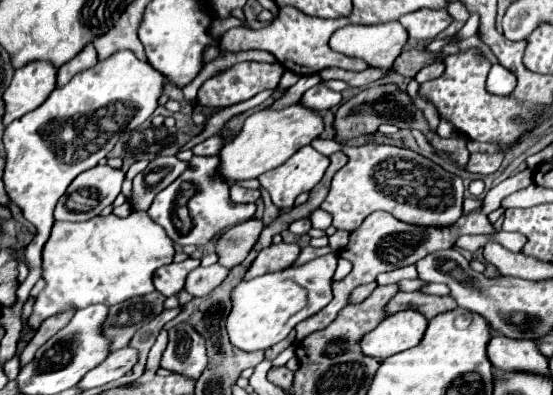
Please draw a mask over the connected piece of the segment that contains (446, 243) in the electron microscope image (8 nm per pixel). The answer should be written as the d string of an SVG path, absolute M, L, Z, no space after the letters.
M526 168L526 170L522 170L522 172L518 172L518 174L510 176L510 178L506 178L500 186L494 186L494 188L486 194L484 206L482 206L480 212L462 214L460 220L452 226L445 228L414 226L414 224L406 224L406 222L402 222L402 220L396 220L396 218L394 218L392 214L388 214L388 212L372 212L372 214L362 222L362 226L360 226L358 230L350 232L350 242L348 242L348 246L344 246L344 248L340 250L340 256L352 262L352 272L350 272L344 280L334 282L334 286L332 286L334 298L332 298L332 302L330 302L324 310L320 310L320 312L314 314L312 318L308 318L308 320L304 320L304 322L300 322L300 324L296 326L296 340L300 342L300 340L304 340L308 334L312 334L312 332L316 332L316 330L322 330L322 328L326 328L330 322L334 322L334 318L338 316L338 312L348 304L348 294L350 294L354 288L362 286L362 284L374 282L378 274L380 274L378 280L376 280L378 285L396 284L396 282L406 280L406 278L418 278L416 268L410 266L410 264L416 264L416 262L422 260L426 254L432 254L453 247L458 236L466 234L491 235L496 233L497 231L494 226L488 222L488 214L490 214L492 210L500 208L502 198L506 198L508 194L512 194L512 192L516 192L516 190L522 190L522 188L526 188L526 186L530 186L530 184L532 184L532 170Z

